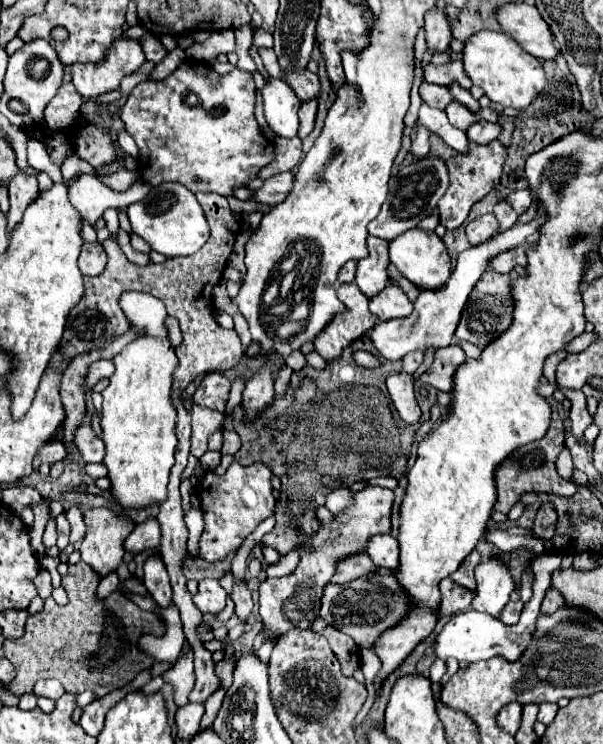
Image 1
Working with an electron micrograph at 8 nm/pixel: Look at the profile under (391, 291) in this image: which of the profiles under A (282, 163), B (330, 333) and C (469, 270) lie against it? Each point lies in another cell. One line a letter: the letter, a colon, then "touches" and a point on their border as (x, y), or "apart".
A: apart
B: touches (370, 311)
C: touches (399, 318)

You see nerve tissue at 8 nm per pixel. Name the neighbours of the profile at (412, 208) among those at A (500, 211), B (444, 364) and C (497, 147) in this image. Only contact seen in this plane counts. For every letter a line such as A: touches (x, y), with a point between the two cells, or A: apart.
A: apart
B: apart
C: touches (448, 178)

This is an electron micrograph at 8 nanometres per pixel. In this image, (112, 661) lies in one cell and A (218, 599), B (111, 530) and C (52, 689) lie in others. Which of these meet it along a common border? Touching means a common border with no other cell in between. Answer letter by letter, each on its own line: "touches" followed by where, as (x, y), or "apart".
A: apart
B: touches (90, 568)
C: touches (52, 678)

